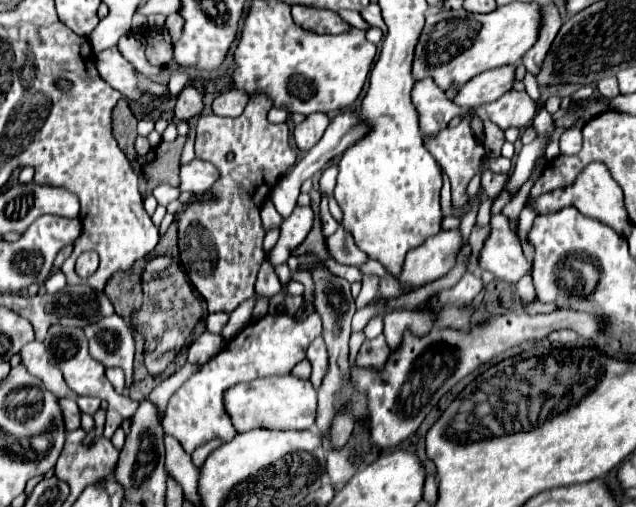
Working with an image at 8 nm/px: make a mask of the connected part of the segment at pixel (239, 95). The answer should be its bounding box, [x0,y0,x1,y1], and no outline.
[213,90,249,118]

